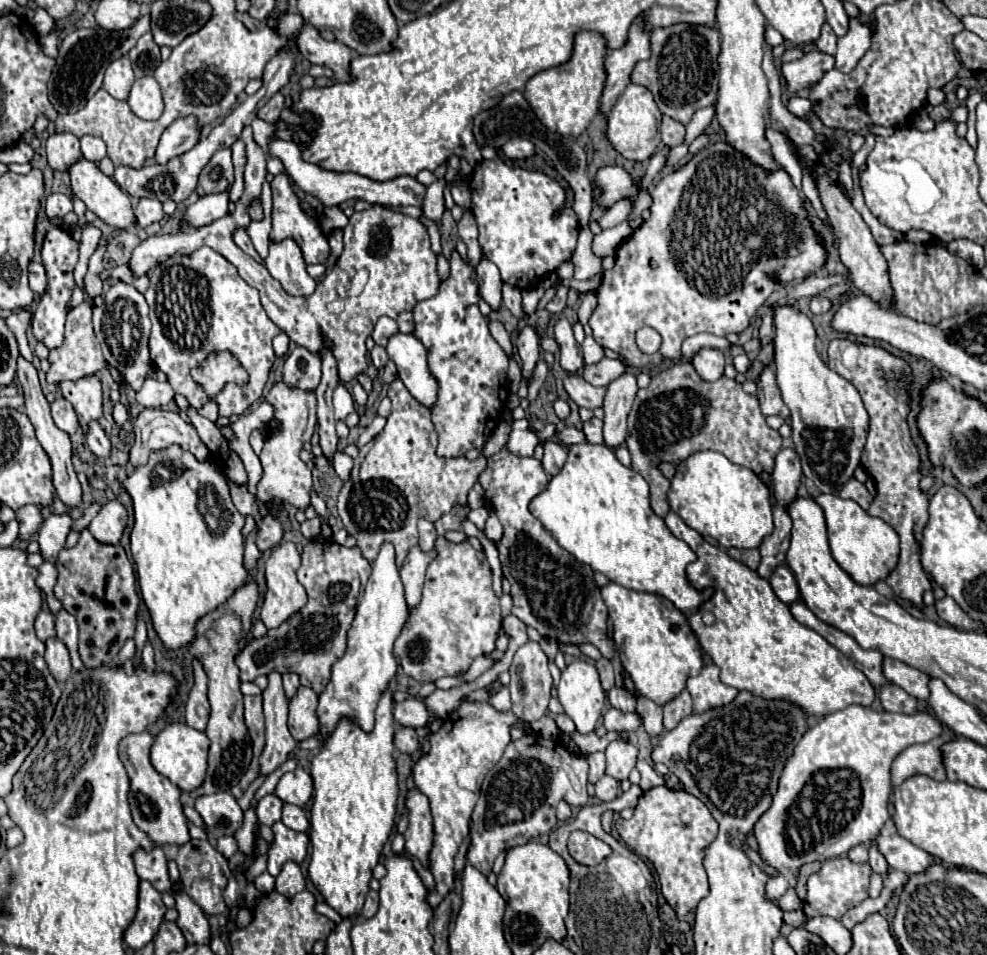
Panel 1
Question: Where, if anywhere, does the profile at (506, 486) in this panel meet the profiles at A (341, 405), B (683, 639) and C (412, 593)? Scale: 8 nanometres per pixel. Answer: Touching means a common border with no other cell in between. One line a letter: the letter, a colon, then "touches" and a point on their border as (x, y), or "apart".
A: apart
B: touches (608, 621)
C: apart

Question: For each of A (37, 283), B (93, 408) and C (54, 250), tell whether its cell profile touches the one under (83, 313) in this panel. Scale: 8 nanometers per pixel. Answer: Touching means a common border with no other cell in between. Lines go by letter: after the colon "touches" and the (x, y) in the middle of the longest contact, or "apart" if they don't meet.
A: apart
B: touches (77, 379)
C: touches (64, 331)

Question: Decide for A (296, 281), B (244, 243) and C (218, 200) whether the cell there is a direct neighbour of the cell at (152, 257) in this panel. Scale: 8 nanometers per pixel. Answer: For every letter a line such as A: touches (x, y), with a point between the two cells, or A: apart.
A: touches (280, 284)
B: touches (241, 248)
C: touches (207, 224)

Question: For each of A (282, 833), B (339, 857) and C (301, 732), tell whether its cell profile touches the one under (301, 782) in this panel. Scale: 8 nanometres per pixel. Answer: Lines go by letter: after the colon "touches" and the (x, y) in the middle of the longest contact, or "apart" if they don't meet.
A: apart
B: touches (312, 784)
C: apart

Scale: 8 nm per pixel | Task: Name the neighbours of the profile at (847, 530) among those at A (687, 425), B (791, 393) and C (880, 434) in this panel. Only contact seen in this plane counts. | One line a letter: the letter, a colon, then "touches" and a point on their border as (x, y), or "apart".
A: apart
B: touches (827, 493)
C: touches (897, 536)

